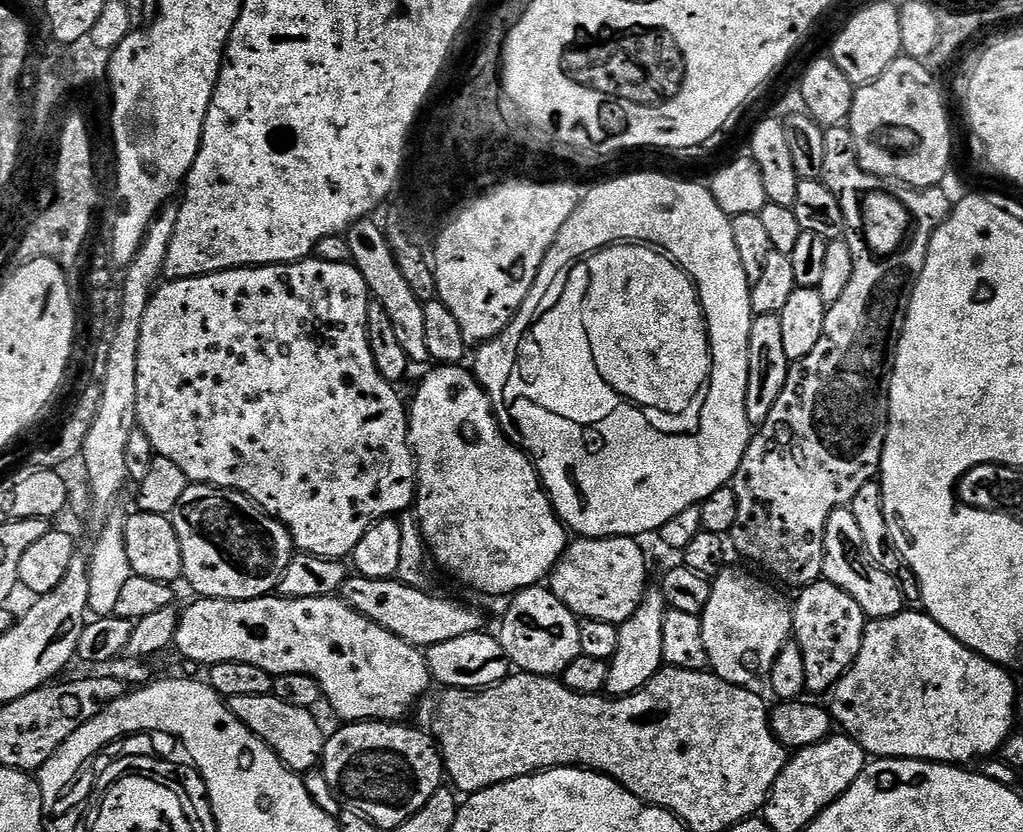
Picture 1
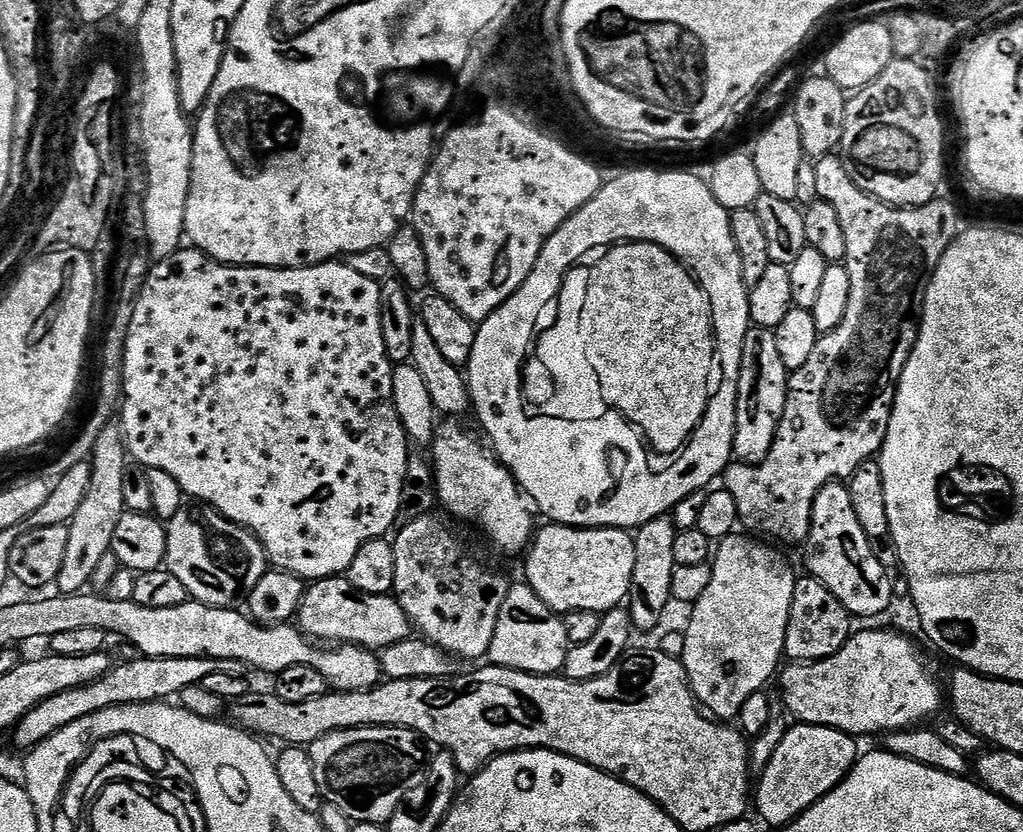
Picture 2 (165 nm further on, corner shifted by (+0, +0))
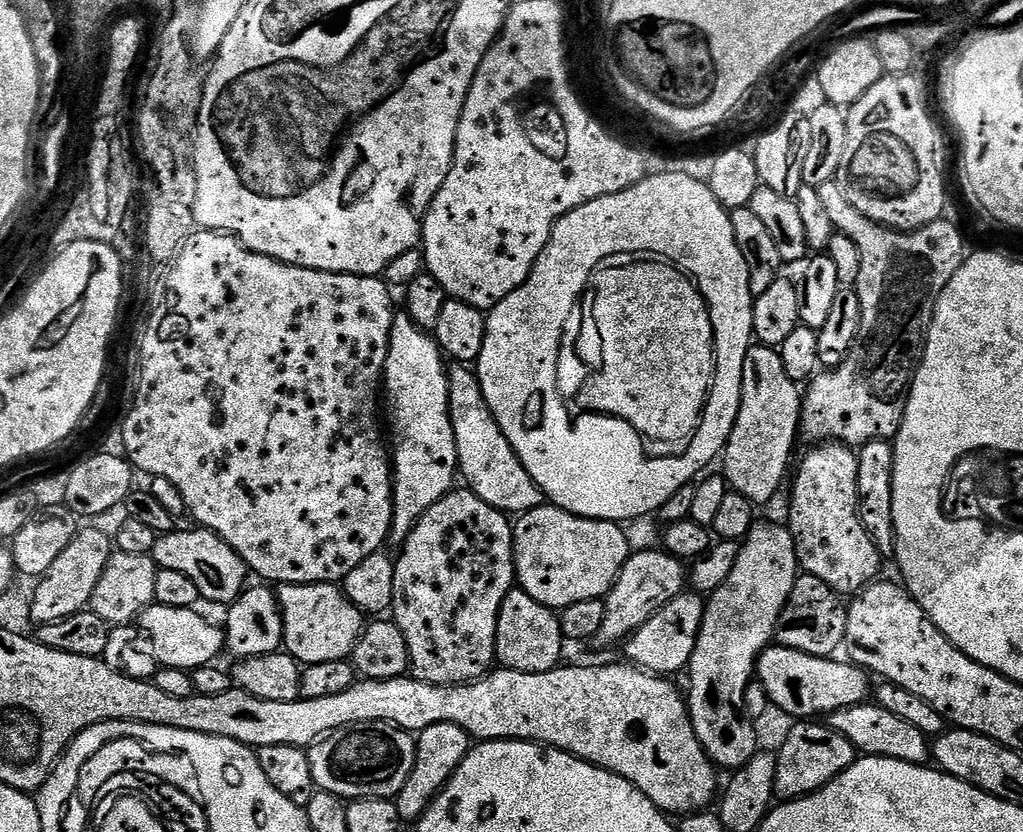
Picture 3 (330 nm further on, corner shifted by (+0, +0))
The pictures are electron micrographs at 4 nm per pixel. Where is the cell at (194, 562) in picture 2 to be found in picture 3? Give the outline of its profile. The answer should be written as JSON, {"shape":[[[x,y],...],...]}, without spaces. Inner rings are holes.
{"shape":[[[192,526],[189,532],[177,530],[163,533],[157,539],[151,557],[160,568],[179,570],[181,574],[186,574],[186,578],[190,578],[190,582],[198,586],[205,601],[221,606],[233,604],[250,579],[244,559],[221,536],[215,536],[213,532],[199,526]]]}

